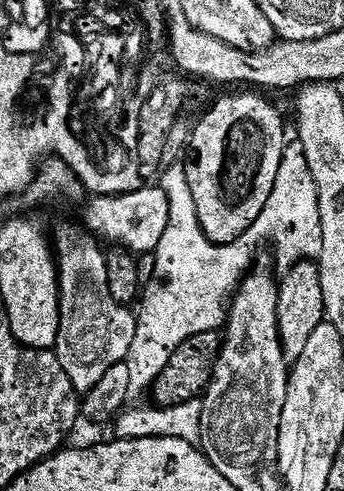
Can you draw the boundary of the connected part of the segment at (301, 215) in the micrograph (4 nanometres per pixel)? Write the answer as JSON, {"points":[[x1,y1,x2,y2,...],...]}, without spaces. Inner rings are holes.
{"points":[[299,142,286,143,279,174,275,178,275,190,271,190,263,214,259,214,256,222,234,244,213,244,205,237,191,198,191,186,187,186,184,163,178,162,168,168,169,165,159,180,159,187,166,192,170,202,170,217,155,251,157,265,153,268,153,276,157,280,144,285,141,312,139,308,136,313,135,342,131,342,129,358,125,361,130,371,130,386,137,394,152,389,167,362,171,362,171,354,175,354,187,338,222,327,227,305,237,285,254,267,253,255,264,240,273,240,281,270,305,261,316,261,323,250,319,194,311,166,307,166,307,154,303,154]]}

